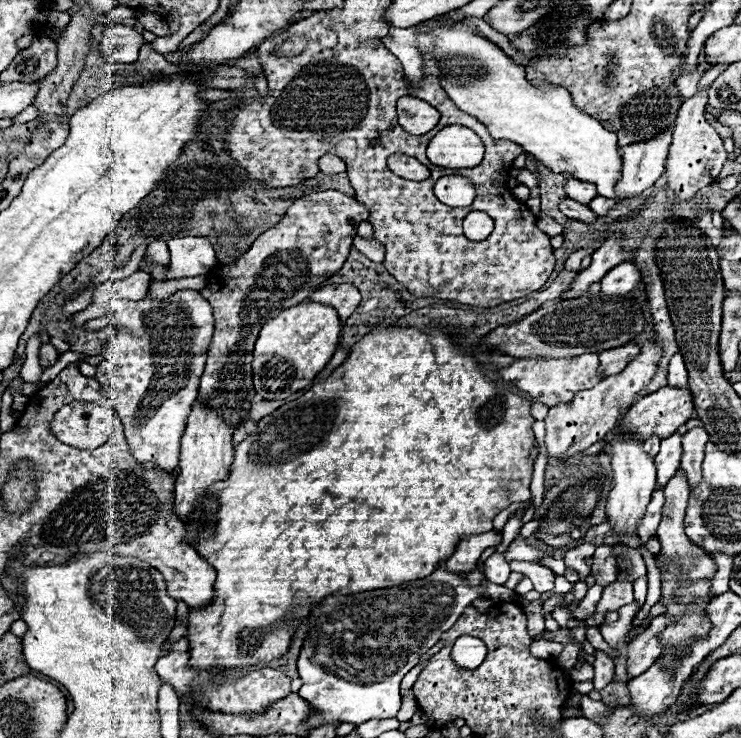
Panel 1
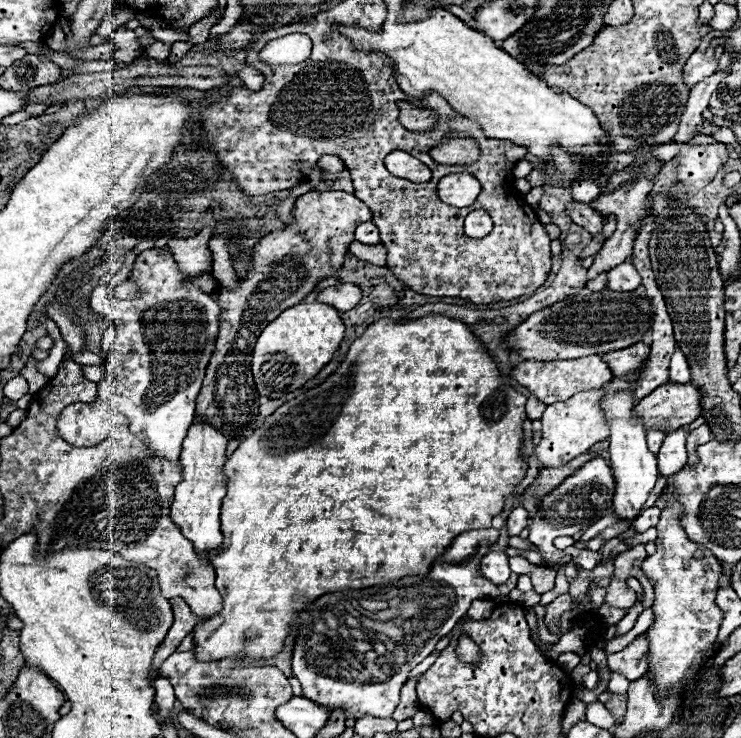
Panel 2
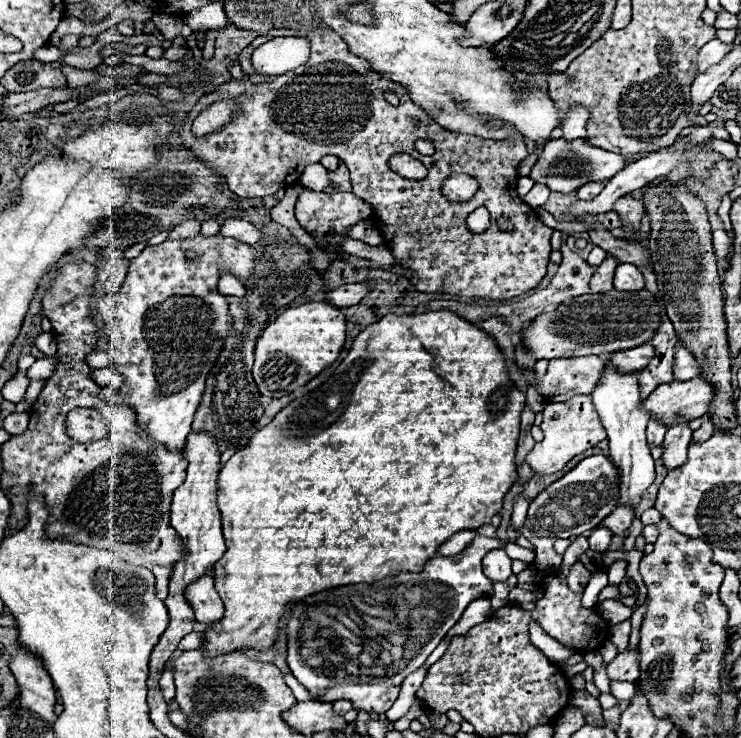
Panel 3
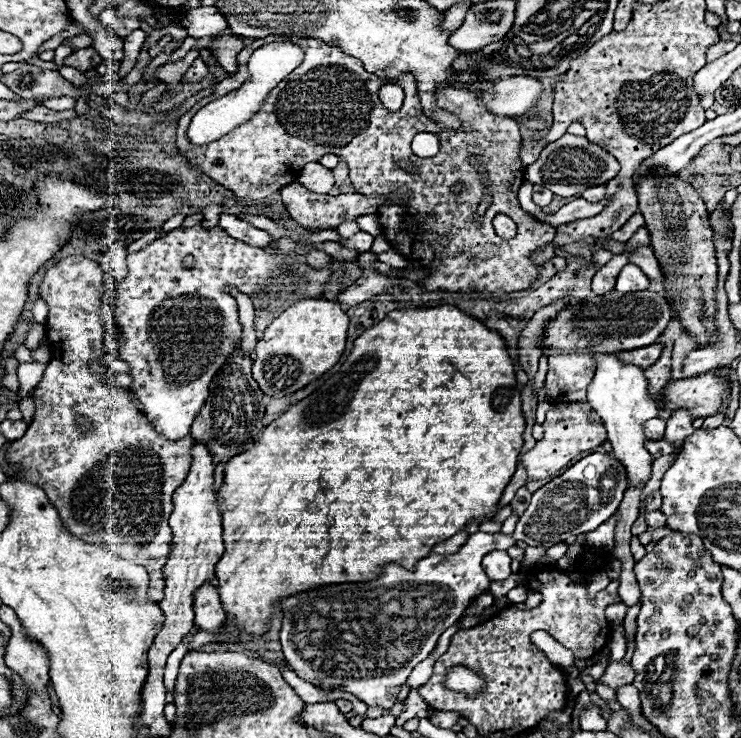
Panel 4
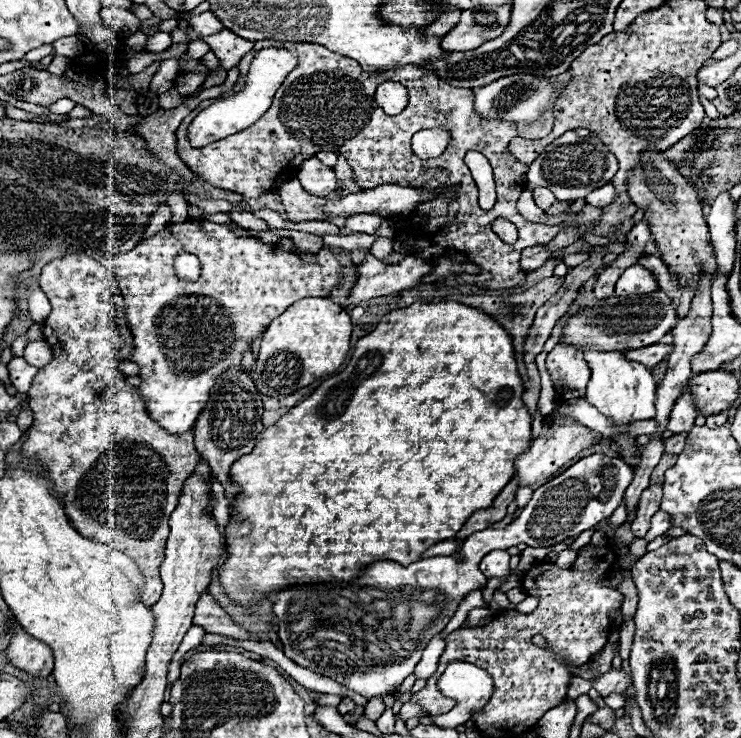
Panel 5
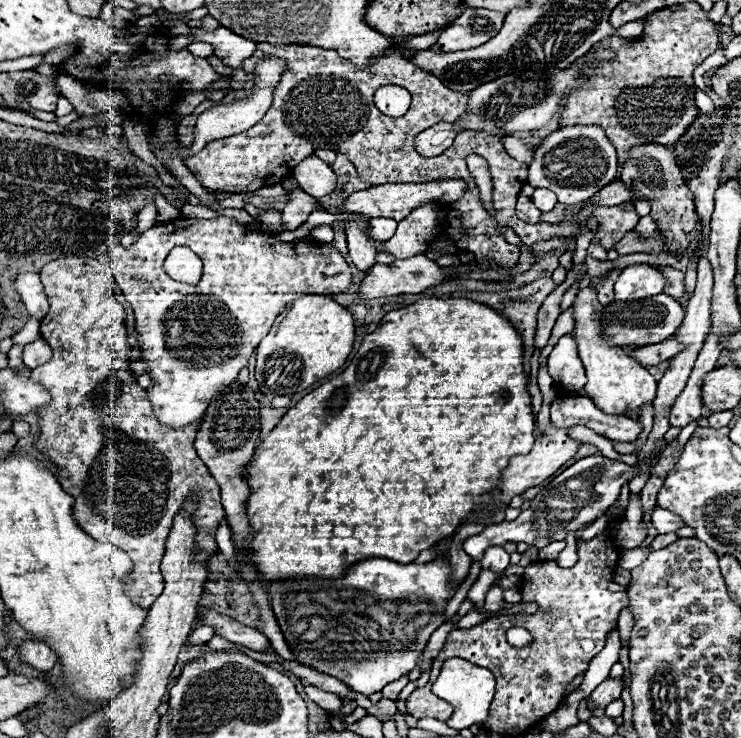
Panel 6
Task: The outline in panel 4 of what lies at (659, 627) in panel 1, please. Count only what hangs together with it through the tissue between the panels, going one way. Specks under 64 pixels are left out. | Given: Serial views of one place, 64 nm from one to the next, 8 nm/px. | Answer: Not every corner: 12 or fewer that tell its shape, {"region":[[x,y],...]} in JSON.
{"region":[[610,662],[596,684],[620,688],[632,684],[634,670],[628,662]]}

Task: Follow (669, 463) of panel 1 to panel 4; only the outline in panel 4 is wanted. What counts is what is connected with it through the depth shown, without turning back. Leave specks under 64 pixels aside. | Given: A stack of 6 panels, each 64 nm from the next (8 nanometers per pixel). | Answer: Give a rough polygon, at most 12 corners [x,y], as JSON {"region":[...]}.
{"region":[[686,408],[666,420],[664,440],[682,446],[694,432],[694,418]]}

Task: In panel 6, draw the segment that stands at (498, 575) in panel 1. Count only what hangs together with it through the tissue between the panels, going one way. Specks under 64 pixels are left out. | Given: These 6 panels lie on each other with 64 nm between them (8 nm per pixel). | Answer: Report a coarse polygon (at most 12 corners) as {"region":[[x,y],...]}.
{"region":[[486,548],[482,570],[502,572],[510,554],[504,548]]}

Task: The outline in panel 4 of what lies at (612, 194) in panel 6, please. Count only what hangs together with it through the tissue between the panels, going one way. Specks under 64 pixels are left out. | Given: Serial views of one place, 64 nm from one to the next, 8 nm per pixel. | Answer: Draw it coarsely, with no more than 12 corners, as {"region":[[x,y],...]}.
{"region":[[594,186],[582,192],[588,202],[606,198],[606,186]]}

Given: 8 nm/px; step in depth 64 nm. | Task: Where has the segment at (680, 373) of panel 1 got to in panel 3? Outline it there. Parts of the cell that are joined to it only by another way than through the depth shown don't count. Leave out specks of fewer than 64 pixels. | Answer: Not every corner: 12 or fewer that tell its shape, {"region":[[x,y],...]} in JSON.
{"region":[[680,348],[674,356],[674,378],[696,378],[696,356]]}

